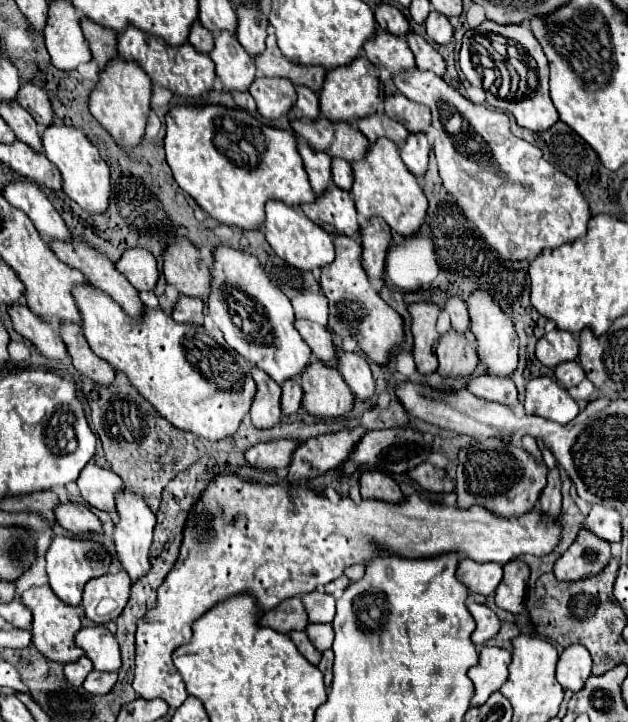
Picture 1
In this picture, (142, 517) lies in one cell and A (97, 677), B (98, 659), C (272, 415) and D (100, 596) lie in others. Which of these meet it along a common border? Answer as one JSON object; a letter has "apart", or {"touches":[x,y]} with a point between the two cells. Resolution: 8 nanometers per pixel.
{"A":"apart","B":"apart","C":"apart","D":{"touches":[128,576]}}

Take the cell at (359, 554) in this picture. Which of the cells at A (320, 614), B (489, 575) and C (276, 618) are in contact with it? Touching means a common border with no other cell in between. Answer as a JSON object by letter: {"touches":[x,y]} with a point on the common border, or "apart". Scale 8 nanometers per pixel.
{"A":{"touches":[310,591]},"B":{"touches":[481,561]},"C":{"touches":[278,603]}}

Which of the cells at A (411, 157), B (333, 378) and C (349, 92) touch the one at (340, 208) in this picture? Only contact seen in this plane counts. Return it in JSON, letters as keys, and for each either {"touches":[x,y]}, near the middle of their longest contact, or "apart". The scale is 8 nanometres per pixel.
{"A":"apart","B":"apart","C":"apart"}

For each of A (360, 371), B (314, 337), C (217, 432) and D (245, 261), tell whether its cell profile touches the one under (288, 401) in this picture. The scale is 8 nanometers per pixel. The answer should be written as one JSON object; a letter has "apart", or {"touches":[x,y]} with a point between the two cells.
{"A":"apart","B":"apart","C":"apart","D":{"touches":[289,378]}}

